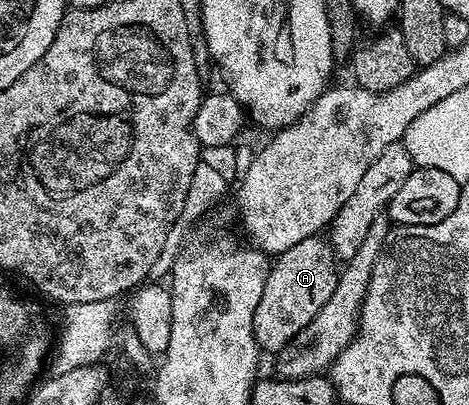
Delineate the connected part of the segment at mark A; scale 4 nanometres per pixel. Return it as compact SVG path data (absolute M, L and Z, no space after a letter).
M322 236L300 240L300 244L292 244L288 252L271 261L268 280L264 280L264 292L260 292L260 304L256 304L254 313L254 339L259 351L285 350L301 330L312 324L316 312L328 304L338 283L340 270L334 265L334 250Z

